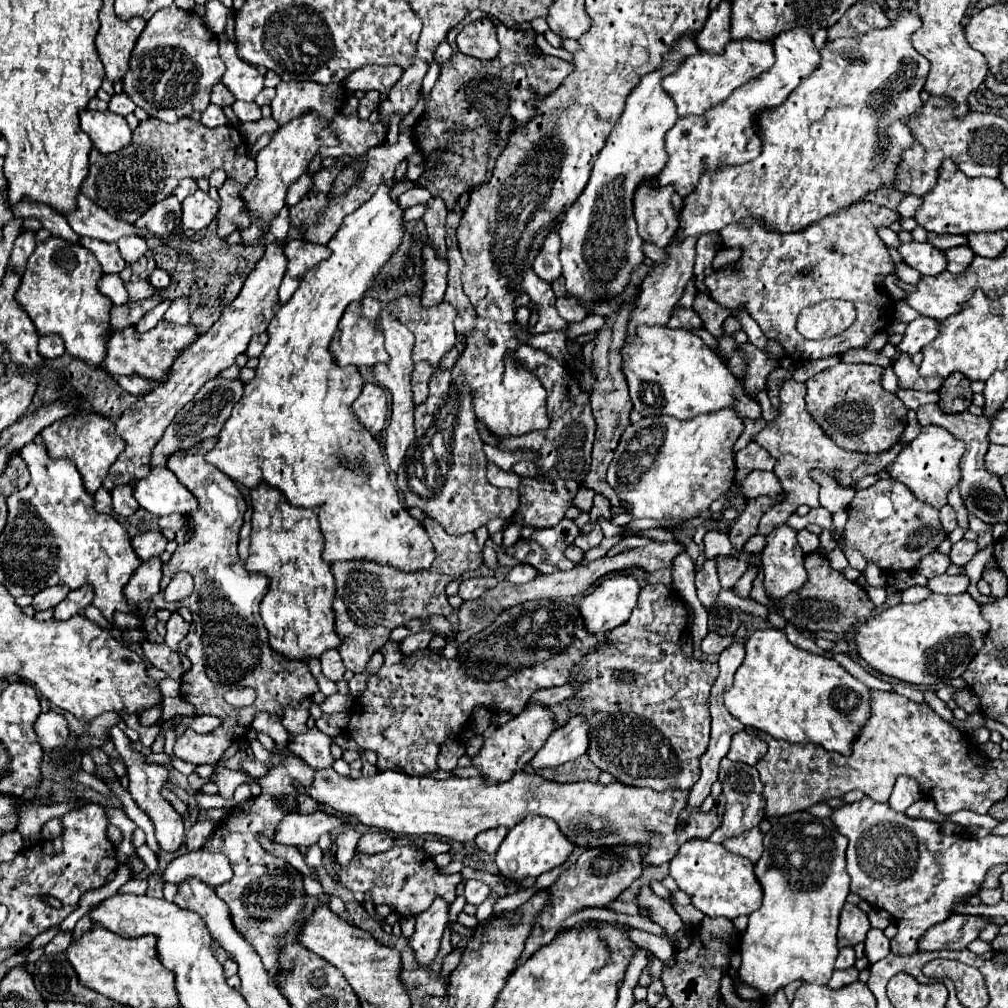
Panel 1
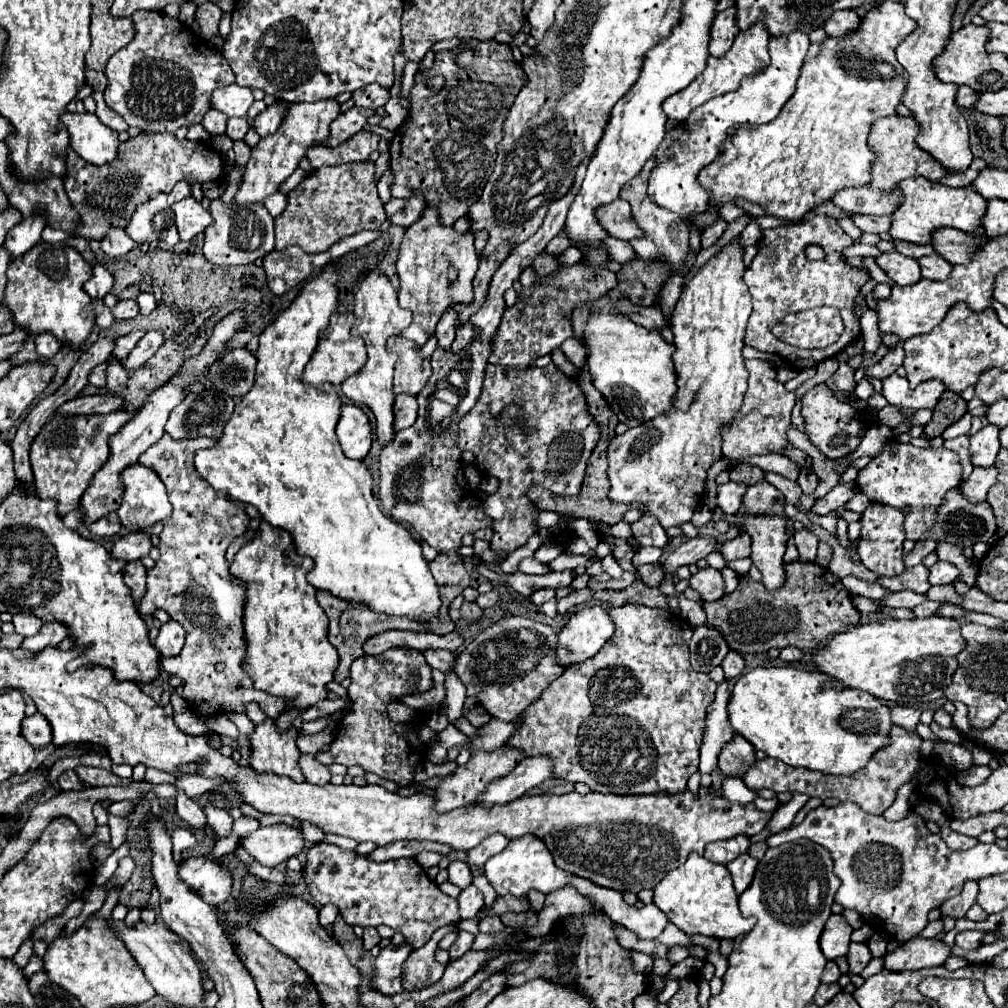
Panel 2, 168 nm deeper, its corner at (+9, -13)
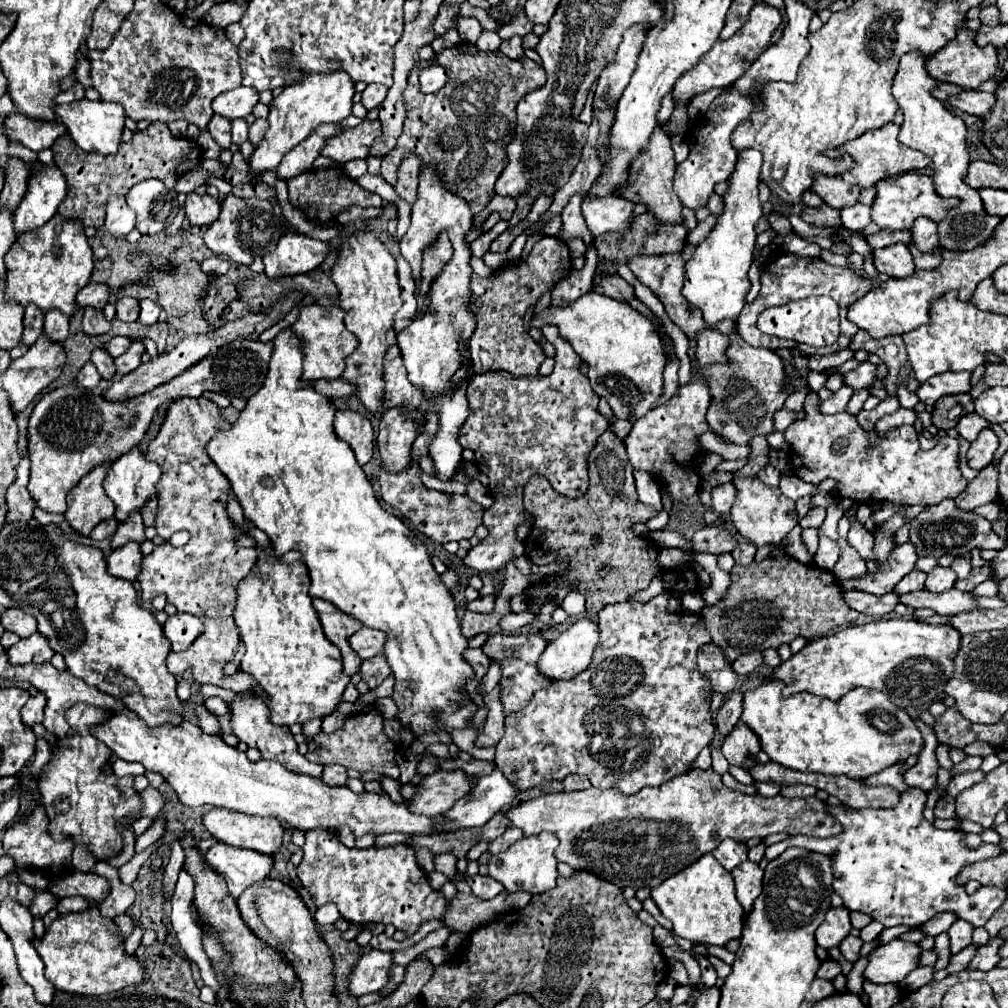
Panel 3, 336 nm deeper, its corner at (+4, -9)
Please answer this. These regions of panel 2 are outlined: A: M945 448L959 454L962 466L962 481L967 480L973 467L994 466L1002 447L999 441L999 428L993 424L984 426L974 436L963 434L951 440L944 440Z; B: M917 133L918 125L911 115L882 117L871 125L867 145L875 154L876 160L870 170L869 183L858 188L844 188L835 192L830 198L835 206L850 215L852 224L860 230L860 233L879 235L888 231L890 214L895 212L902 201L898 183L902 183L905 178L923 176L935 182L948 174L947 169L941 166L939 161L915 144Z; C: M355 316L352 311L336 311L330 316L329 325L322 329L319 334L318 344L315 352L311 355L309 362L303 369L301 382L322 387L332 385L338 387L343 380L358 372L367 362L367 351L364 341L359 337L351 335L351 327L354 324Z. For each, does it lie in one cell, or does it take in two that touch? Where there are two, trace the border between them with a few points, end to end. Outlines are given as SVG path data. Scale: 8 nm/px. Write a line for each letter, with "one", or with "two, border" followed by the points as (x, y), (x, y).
A: two, border (970, 437), (968, 452), (970, 463), (973, 466)
B: two, border (850, 215), (852, 213), (889, 215)
C: one

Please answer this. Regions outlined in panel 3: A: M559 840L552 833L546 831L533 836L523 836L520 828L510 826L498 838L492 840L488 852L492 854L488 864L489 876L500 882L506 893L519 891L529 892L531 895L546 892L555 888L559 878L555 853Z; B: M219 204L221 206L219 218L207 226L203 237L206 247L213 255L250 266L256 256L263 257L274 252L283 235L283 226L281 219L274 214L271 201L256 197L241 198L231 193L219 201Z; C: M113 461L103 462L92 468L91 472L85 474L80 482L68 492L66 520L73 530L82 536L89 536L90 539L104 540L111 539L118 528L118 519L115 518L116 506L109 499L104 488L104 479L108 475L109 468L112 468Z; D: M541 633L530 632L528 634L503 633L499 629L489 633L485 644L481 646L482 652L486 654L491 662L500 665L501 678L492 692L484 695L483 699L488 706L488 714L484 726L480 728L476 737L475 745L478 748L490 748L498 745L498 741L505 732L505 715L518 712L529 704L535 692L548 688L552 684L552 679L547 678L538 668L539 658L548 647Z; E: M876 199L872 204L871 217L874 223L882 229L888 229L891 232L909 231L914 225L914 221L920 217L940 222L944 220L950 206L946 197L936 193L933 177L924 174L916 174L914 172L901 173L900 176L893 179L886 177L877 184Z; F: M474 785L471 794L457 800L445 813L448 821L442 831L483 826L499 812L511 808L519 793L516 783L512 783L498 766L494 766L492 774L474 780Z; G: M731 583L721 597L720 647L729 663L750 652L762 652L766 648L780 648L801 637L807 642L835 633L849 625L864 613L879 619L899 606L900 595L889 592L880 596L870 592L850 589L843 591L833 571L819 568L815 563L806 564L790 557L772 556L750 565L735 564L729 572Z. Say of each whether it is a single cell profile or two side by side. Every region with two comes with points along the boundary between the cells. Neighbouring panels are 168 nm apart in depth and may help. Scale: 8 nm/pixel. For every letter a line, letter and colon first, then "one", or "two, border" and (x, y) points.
A: two, border (523, 837), (520, 837), (514, 843), (492, 856)
B: one
C: two, border (114, 517), (102, 520), (89, 535)
D: two, border (498, 686), (499, 699), (504, 715)
E: one
F: one
G: two, border (844, 591), (844, 600), (853, 609), (861, 612)

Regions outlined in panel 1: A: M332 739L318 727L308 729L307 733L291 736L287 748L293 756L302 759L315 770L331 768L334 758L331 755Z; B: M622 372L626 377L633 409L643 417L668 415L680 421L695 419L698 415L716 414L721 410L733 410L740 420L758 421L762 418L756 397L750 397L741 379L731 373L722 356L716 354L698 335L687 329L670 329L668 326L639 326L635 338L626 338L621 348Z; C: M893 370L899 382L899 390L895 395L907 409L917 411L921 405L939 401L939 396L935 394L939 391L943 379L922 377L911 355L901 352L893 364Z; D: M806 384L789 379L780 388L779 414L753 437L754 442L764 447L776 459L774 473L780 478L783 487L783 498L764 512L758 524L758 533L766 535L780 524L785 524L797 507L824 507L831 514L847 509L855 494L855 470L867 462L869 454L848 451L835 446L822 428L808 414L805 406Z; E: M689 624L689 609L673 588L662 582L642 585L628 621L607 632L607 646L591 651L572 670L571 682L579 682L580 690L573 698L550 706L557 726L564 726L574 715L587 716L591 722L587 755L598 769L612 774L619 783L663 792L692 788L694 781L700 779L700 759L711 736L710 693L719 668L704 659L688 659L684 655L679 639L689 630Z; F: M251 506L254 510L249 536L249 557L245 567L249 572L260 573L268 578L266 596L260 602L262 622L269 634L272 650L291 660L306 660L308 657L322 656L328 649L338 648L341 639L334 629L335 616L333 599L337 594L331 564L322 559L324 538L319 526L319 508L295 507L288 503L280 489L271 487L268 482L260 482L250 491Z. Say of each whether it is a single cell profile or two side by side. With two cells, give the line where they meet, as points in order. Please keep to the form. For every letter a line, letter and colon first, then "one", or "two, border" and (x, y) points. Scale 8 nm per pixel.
A: one
B: one
C: two, border (899, 390), (913, 389), (928, 391), (934, 394)
D: two, border (853, 488), (842, 486), (829, 474), (815, 469), (810, 475), (819, 485), (820, 505)
E: one
F: one

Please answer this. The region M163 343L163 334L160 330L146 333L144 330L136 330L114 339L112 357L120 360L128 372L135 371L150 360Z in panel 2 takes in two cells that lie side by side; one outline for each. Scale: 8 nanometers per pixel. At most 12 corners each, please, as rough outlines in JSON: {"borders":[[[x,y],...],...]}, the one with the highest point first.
{"borders":[[[144,330],[114,339],[112,357],[125,361]],[[160,330],[143,335],[127,359],[128,372],[141,368],[163,343]]]}

